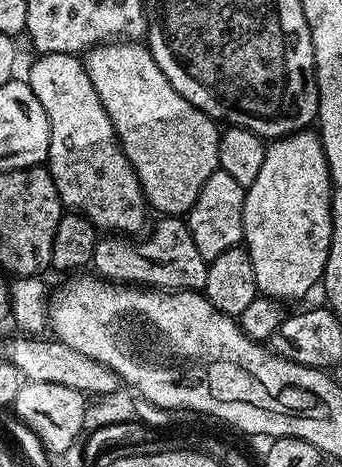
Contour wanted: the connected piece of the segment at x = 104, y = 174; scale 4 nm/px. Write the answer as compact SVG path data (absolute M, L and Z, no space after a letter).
M70 52L41 54L35 59L25 79L49 118L51 133L45 167L57 186L59 201L64 209L86 216L96 229L111 234L139 234L135 232L148 227L149 205L115 135L113 122L93 88L86 63Z

